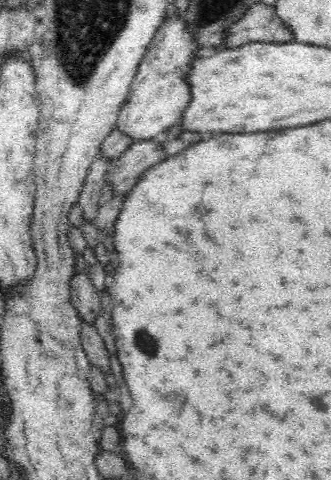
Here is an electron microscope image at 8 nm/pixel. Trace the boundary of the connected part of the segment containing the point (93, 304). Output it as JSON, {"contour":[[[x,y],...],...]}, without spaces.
{"contour":[[[85,272],[75,275],[71,282],[71,303],[81,321],[94,324],[102,311],[101,297]]]}

